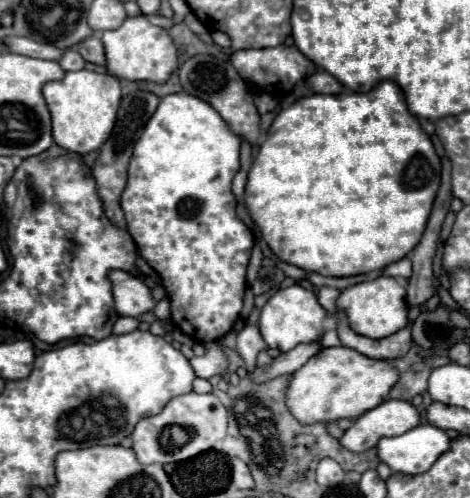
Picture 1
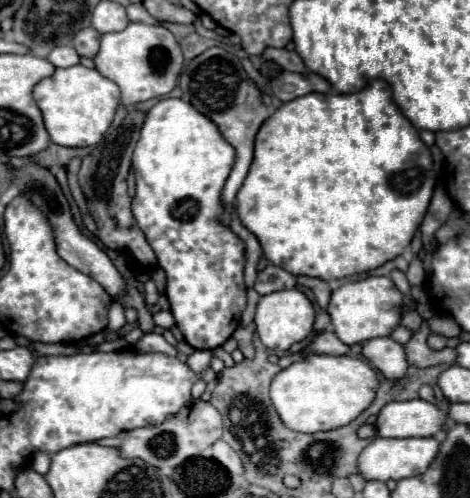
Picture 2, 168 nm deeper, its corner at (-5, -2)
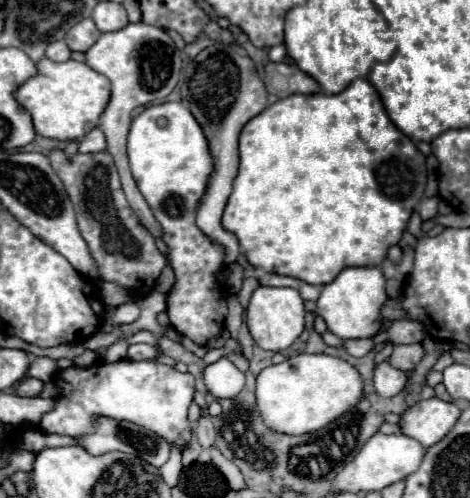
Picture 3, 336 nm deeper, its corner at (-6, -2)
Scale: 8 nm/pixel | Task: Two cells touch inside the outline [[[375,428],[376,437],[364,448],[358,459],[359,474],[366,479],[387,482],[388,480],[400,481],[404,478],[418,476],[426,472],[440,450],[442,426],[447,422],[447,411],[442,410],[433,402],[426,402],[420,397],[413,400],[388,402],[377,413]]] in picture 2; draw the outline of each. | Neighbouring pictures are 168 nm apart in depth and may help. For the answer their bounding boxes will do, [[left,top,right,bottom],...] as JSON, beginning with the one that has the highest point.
[[376,397,447,438],[358,437,441,482]]

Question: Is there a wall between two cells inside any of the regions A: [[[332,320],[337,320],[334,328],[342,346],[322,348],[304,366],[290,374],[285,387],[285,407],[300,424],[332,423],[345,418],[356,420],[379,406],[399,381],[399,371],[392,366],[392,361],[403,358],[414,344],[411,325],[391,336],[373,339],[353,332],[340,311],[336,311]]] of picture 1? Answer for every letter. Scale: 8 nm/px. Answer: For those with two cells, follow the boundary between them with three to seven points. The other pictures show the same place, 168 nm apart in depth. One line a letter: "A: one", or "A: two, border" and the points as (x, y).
A: two, border (342, 346), (346, 345), (367, 357), (389, 359), (391, 361)

